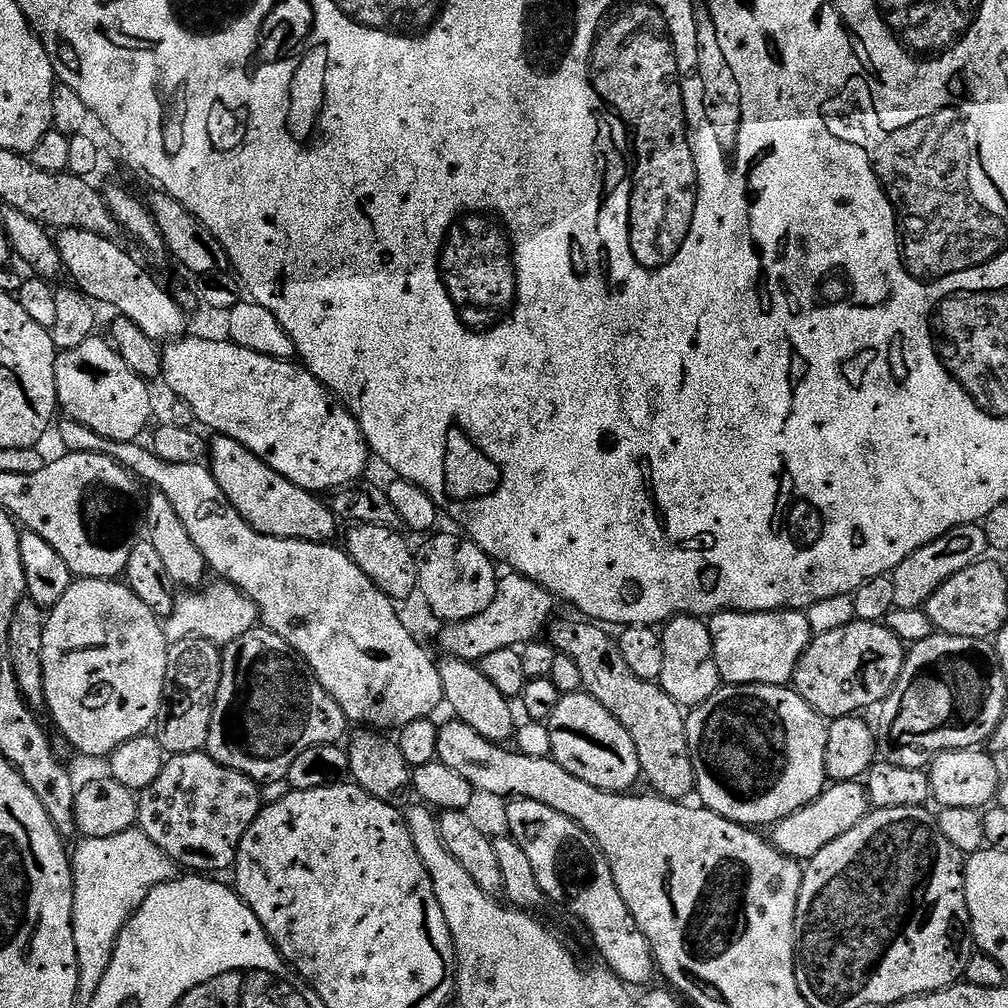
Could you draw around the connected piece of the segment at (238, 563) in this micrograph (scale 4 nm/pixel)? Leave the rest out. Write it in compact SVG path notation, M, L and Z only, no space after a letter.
M64 418L59 421L59 424L60 440L65 444L65 449L68 452L97 452L103 456L109 456L111 460L116 460L119 464L124 465L136 477L137 481L143 482L145 485L147 485L146 483L153 484L151 487L155 491L166 494L166 498L170 498L170 503L174 506L174 510L178 510L178 518L182 518L182 526L186 526L186 534L190 534L190 538L194 538L194 546L198 546L198 550L202 554L202 558L208 563L209 569L213 573L216 571L220 575L217 577L223 578L227 583L234 585L241 592L245 592L252 599L256 604L256 610L263 627L267 628L270 632L277 632L300 655L301 660L311 668L312 675L316 677L316 681L332 695L334 702L338 702L338 706L343 710L344 715L348 717L353 725L367 726L369 729L377 730L390 730L388 728L399 730L405 728L406 725L415 720L429 719L433 715L431 712L439 704L443 705L445 703L442 678L440 677L440 669L437 661L435 659L432 661L431 654L412 637L411 630L400 621L400 616L396 613L397 605L394 603L392 597L384 593L378 585L373 584L370 577L354 563L352 557L348 555L343 547L335 548L337 545L332 542L312 544L308 540L274 538L273 536L267 536L258 530L254 530L245 522L242 514L238 514L238 510L234 510L234 506L228 501L226 494L222 494L218 482L212 477L211 467L205 466L203 463L171 464L162 458L158 458L151 447L144 445L143 448L140 442L136 440L108 440L105 436L99 436L98 433L90 430L84 424L79 424L77 420Z

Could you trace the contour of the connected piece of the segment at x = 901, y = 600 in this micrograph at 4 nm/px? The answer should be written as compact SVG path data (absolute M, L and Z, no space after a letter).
M979 523L960 524L956 528L951 528L946 534L942 534L942 538L914 550L914 554L910 554L910 558L906 558L906 562L902 562L890 573L894 582L896 607L906 610L923 608L924 603L930 598L930 594L934 594L934 590L938 590L938 586L942 586L942 582L954 578L954 574L985 559L988 551L986 534Z

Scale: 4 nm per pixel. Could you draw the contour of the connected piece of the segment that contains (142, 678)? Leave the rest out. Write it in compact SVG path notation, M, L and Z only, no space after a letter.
M77 579L62 594L62 598L47 613L44 622L44 633L42 634L42 670L44 671L44 701L46 710L52 714L52 720L60 727L60 732L81 752L84 756L111 757L112 752L122 746L122 742L130 742L130 738L143 736L155 725L157 716L160 715L160 704L164 701L164 683L166 682L166 670L168 669L168 649L170 641L164 634L164 624L161 617L155 616L134 594L127 583L119 579L114 580L85 580Z

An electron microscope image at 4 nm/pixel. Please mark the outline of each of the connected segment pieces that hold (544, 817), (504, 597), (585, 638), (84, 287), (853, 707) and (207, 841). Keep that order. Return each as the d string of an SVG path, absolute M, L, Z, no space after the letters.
M512 798L507 803L510 836L530 858L538 886L541 887L547 899L552 904L553 902L561 904L570 915L577 916L592 931L592 944L600 951L600 956L604 959L601 961L619 980L623 980L629 986L648 983L651 985L652 978L656 978L658 974L652 947L646 934L642 934L642 930L634 922L626 902L622 902L622 894L618 894L614 874L610 870L602 850L596 844L596 839L581 824L574 823L566 814L562 814L542 802Z
M520 573L506 574L497 581L495 600L486 610L472 618L448 622L441 627L444 629L440 632L440 648L444 654L476 664L487 654L500 649L521 647L545 631L554 614L555 597Z
M584 618L576 619L580 620L553 619L546 632L547 639L559 655L569 656L574 658L574 662L578 662L578 670L582 670L583 691L593 696L598 702L602 702L602 706L606 706L606 710L610 710L610 714L614 714L614 718L622 722L626 734L634 738L640 771L643 779L645 781L648 779L648 784L652 787L649 789L655 795L664 797L665 800L687 801L688 795L691 797L696 791L696 775L692 765L692 755L688 749L688 721L681 705L676 704L674 698L670 698L670 694L666 694L659 683L638 678L634 670L626 666L626 658L622 658L619 643L613 637L611 640L603 632L605 629L599 623L589 622Z
M66 228L54 241L60 252L63 271L69 272L76 279L73 280L75 287L92 297L93 301L117 308L116 312L121 317L134 322L142 334L148 335L155 342L171 342L185 335L186 312L180 307L175 295L171 291L167 292L130 253L123 252L115 244L115 239L81 228Z
M855 619L851 624L842 626L839 630L830 630L830 634L813 635L812 643L796 664L794 687L804 701L818 715L829 721L843 716L863 713L863 708L875 709L883 705L884 699L892 693L898 678L902 674L902 666L906 655L906 645L888 629L887 623L871 624L865 620Z
M201 750L182 754L181 756L169 755L164 762L162 774L150 782L138 796L138 828L139 831L154 842L161 850L176 861L177 865L186 867L196 874L220 874L233 867L236 855L240 849L242 838L246 830L260 813L262 801L260 798L261 785L246 774L238 770L230 770L214 758L210 758L207 751Z

